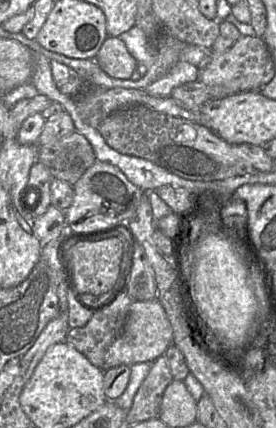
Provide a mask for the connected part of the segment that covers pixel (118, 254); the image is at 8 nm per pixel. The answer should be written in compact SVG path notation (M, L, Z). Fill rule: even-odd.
M119 236L92 241L74 241L63 248L75 288L87 294L105 295L117 281L125 259L126 245Z

